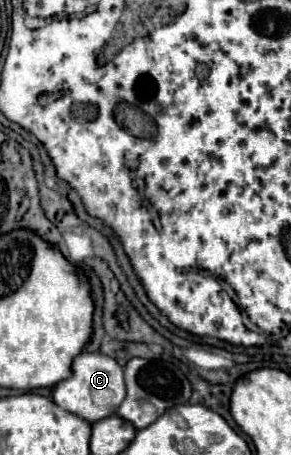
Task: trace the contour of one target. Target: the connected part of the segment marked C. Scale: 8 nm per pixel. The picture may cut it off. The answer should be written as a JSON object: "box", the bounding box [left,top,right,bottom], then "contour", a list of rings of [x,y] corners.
{"box":[53,352,125,422],"contour":[[[83,352],[73,362],[73,376],[67,380],[61,380],[53,388],[53,400],[55,404],[63,406],[67,412],[79,414],[87,422],[97,422],[101,418],[107,418],[117,412],[119,404],[125,398],[125,384],[123,384],[123,368],[117,364],[117,360],[101,354],[101,352]]]}

